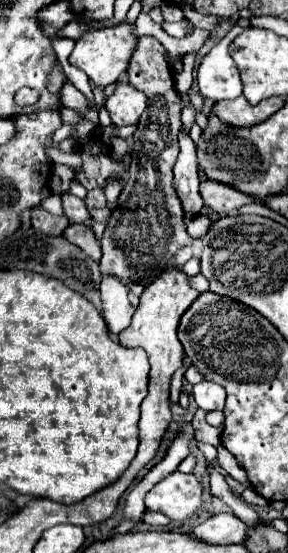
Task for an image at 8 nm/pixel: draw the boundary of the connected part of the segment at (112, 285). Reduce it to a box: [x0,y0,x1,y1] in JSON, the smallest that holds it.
[101,276,135,336]

